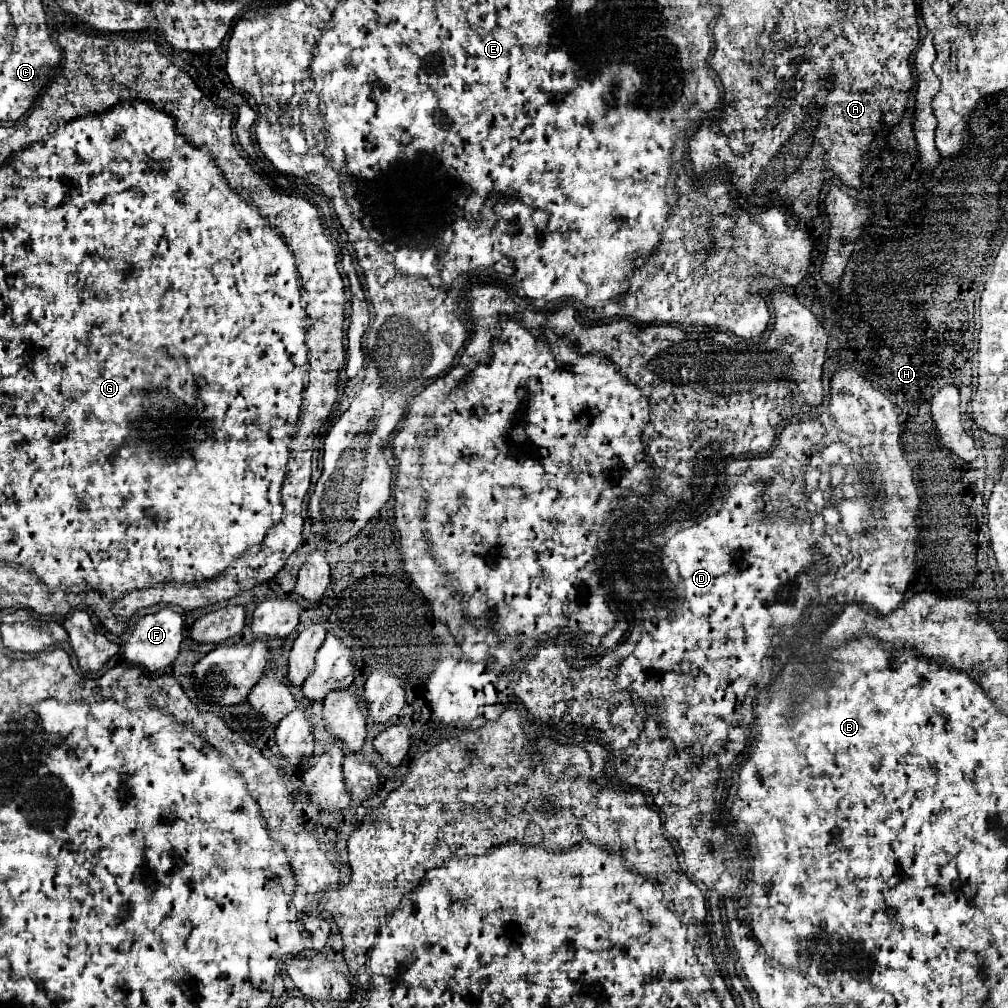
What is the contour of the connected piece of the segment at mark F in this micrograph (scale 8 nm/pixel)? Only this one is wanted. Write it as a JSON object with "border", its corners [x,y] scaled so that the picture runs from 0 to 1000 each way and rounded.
{"border":[[[164,602],[152,610],[142,610],[134,614],[134,618],[130,620],[130,630],[120,642],[120,650],[124,656],[142,662],[148,668],[154,668],[174,656],[174,652],[178,650],[180,636],[182,636],[182,612],[170,602]]]}

